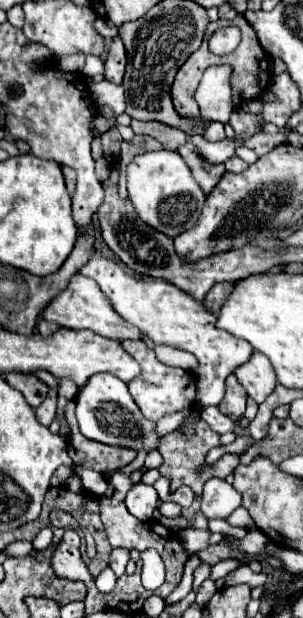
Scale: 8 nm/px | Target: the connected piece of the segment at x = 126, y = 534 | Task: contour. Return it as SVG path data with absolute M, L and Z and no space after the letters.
M115 474L113 478L109 478L109 490L99 498L99 508L101 508L101 520L103 520L103 526L105 526L105 530L108 536L108 540L112 546L112 548L126 548L127 550L131 550L131 548L135 548L135 550L149 550L149 548L155 548L159 554L161 554L161 558L165 560L165 570L167 570L167 580L165 580L165 584L159 588L159 596L165 600L173 590L175 590L175 586L179 584L179 580L181 580L181 574L183 574L183 566L185 566L185 560L187 560L187 554L183 552L183 546L181 546L181 540L171 532L171 530L167 530L165 526L161 526L161 524L157 524L155 520L147 520L147 522L143 522L143 520L137 520L135 516L131 516L129 512L127 512L127 508L125 508L125 496L127 496L127 492L131 490L131 486L133 486L133 482L129 480L129 476L127 474Z

